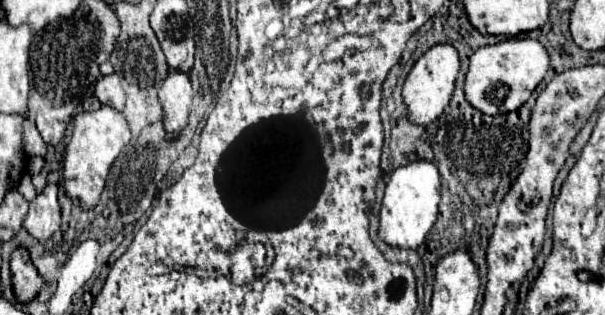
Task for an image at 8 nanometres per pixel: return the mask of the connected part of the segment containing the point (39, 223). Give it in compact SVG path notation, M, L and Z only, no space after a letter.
M46 184L46 188L30 202L30 210L22 226L38 240L48 240L60 228L60 204L56 184Z

